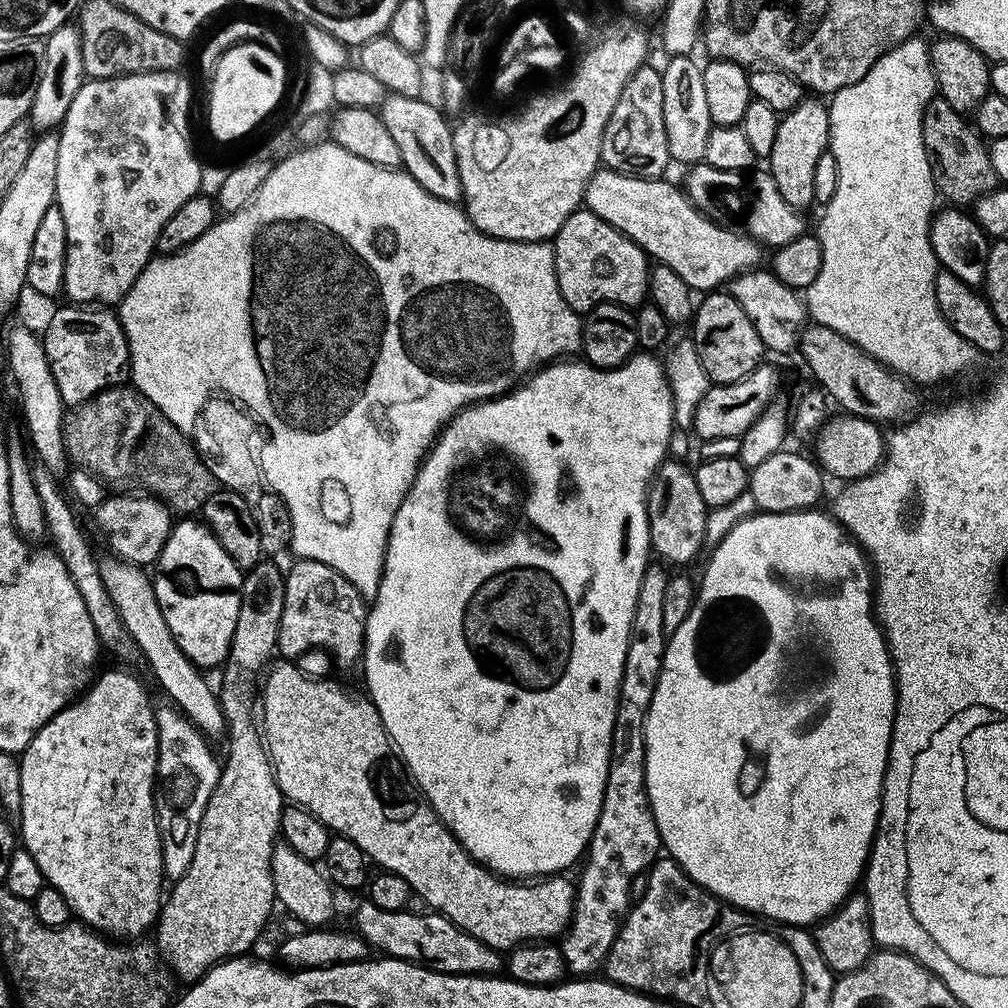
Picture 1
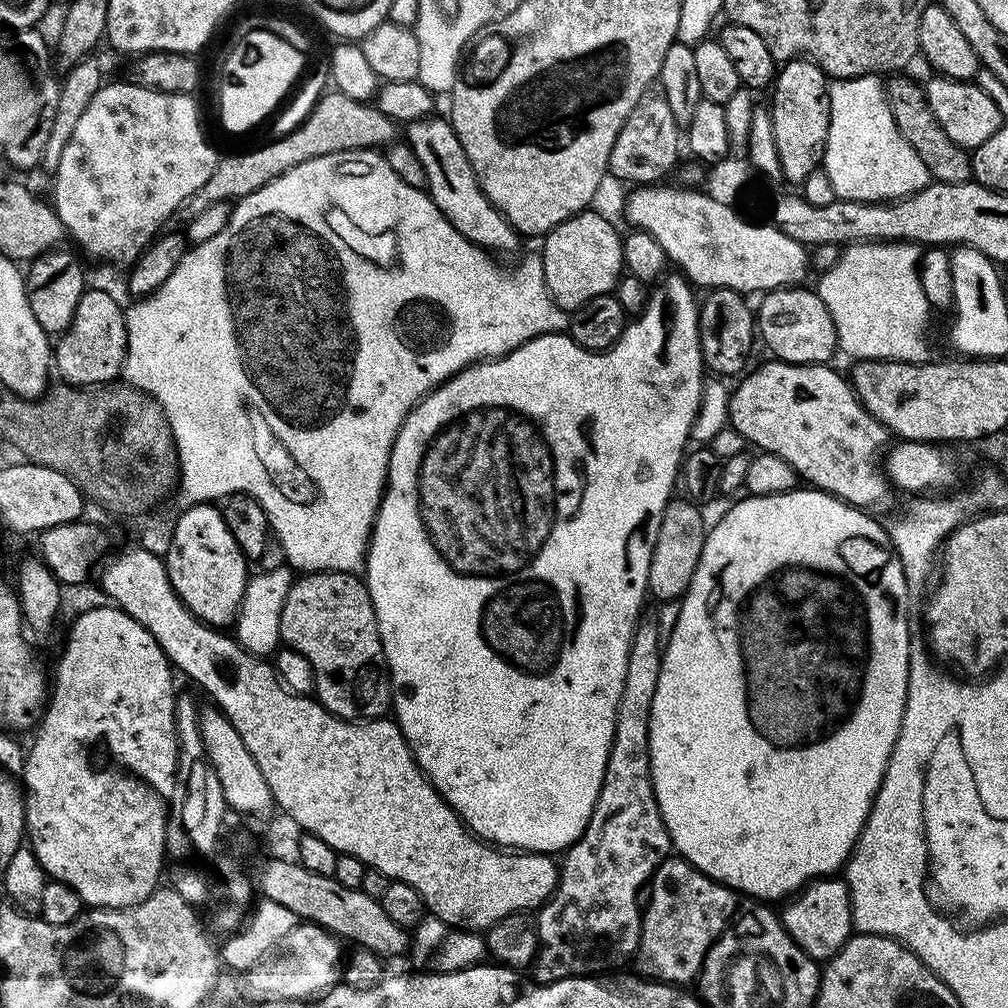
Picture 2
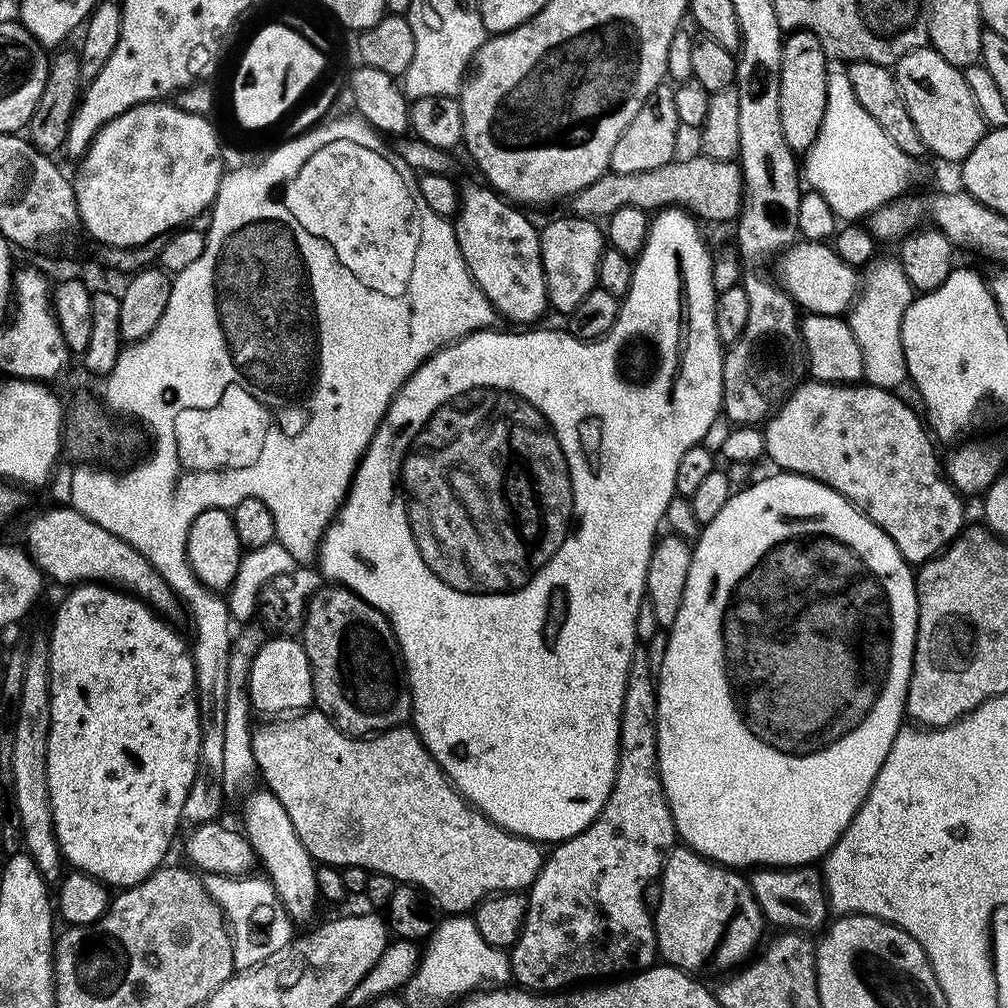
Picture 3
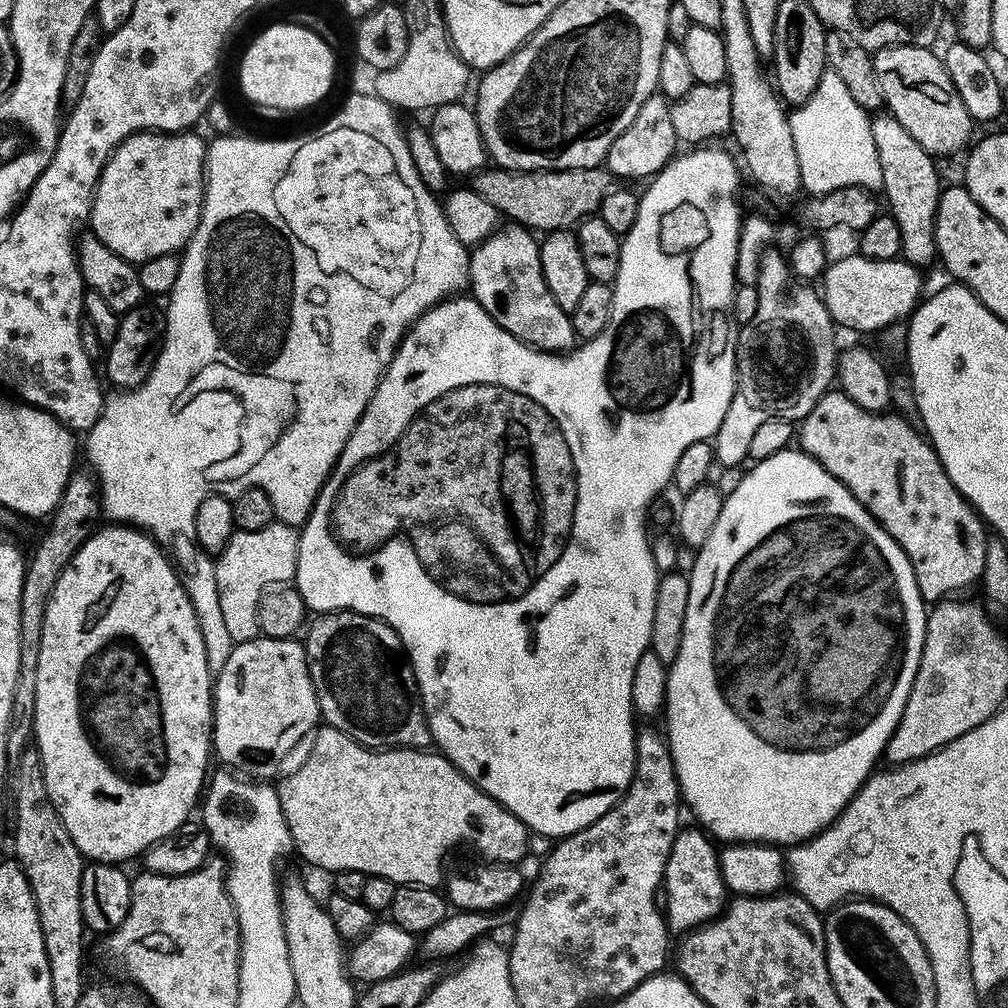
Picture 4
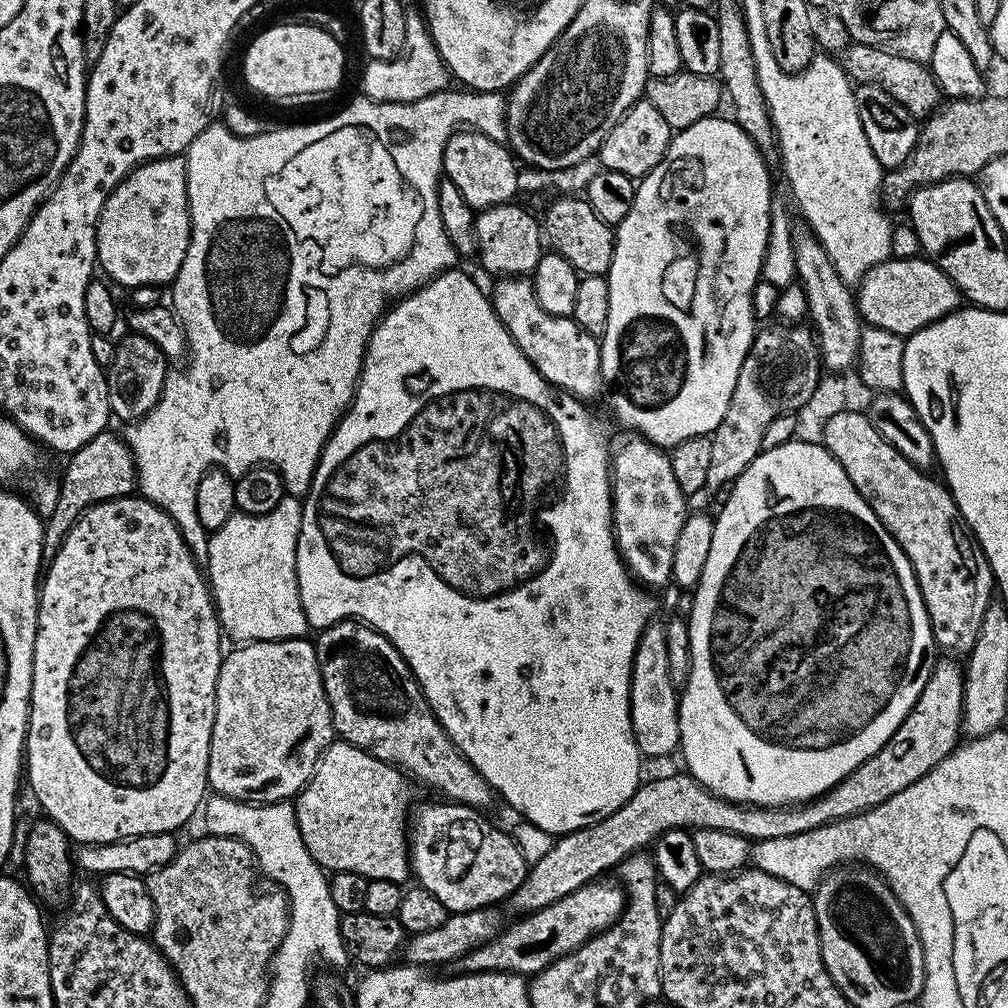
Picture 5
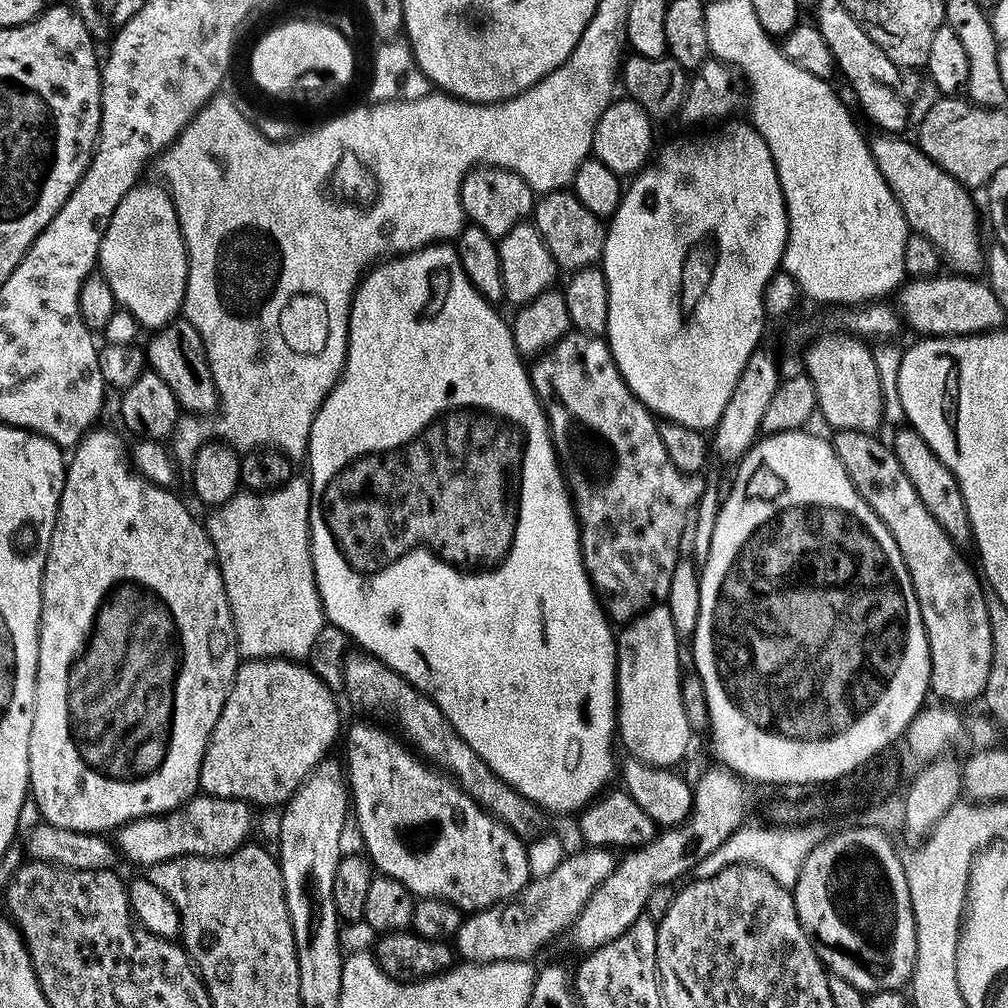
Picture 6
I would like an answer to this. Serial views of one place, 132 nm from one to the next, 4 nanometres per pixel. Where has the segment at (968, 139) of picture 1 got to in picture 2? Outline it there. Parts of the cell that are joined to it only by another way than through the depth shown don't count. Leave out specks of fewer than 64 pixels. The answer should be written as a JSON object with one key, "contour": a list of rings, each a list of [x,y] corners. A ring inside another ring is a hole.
{"contour":[[[892,74],[886,80],[888,105],[902,138],[906,138],[906,142],[914,146],[914,154],[918,154],[918,158],[926,162],[926,170],[933,181],[942,184],[969,183],[972,180],[972,157],[969,149],[958,146],[958,142],[950,142],[946,130],[938,126],[938,118],[934,118],[930,110],[923,87],[904,75],[908,74]]]}

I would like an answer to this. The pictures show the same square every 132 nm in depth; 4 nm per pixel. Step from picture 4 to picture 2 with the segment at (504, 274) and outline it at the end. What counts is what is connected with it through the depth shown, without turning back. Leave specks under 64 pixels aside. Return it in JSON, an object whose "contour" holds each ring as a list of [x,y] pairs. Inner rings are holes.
{"contour":[[[425,118],[415,120],[407,125],[407,144],[418,154],[418,162],[422,162],[422,170],[426,170],[426,189],[429,198],[438,206],[438,210],[471,244],[489,253],[521,251],[521,233],[512,227],[511,222],[498,211],[486,198],[470,162],[466,158],[466,150],[462,150],[462,142],[458,142],[458,134],[454,134],[451,123],[447,119],[434,120]]]}

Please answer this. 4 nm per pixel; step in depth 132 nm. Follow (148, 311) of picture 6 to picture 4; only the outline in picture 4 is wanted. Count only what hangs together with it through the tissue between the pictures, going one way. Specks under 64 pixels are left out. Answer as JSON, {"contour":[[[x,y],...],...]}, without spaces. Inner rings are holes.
{"contour":[[[195,131],[187,132],[136,132],[130,138],[126,138],[114,151],[112,156],[104,164],[104,169],[100,172],[100,177],[96,183],[96,192],[92,195],[92,214],[90,217],[91,231],[95,232],[101,242],[110,246],[114,254],[126,258],[130,263],[137,266],[146,263],[150,258],[158,258],[162,254],[171,252],[179,253],[192,239],[194,230],[200,221],[200,215],[204,209],[204,160],[208,157],[208,144],[200,136],[195,136]]]}

